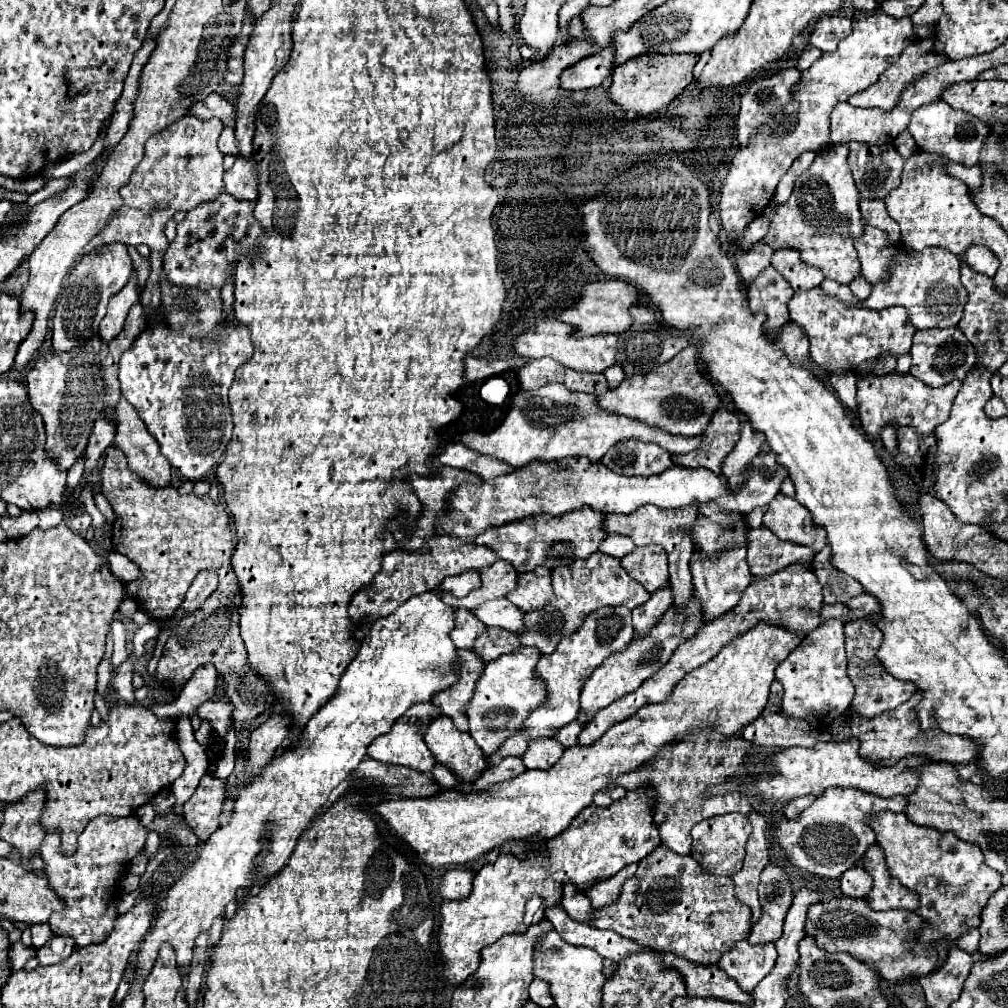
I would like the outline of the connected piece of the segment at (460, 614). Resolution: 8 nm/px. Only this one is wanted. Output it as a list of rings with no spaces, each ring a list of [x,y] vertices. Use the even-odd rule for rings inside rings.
[[[455,608],[455,628],[451,630],[449,638],[455,642],[457,648],[471,650],[475,638],[485,630],[485,626],[469,612],[463,608]]]

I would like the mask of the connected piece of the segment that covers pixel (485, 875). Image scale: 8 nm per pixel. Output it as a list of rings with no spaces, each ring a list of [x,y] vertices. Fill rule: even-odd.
[[[637,790],[627,792],[625,798],[613,802],[607,808],[595,804],[587,806],[571,826],[549,840],[549,850],[537,852],[529,850],[525,860],[515,858],[513,854],[499,854],[497,862],[485,864],[473,878],[473,888],[467,898],[461,900],[443,900],[441,902],[441,926],[437,944],[443,958],[443,976],[449,986],[459,986],[477,970],[479,952],[485,946],[491,946],[505,934],[521,934],[529,926],[525,924],[525,904],[535,896],[541,898],[541,908],[535,912],[533,924],[543,920],[543,910],[561,902],[563,884],[571,882],[579,890],[587,890],[595,882],[601,882],[617,874],[623,866],[639,862],[651,854],[659,844],[659,830],[653,822],[655,810],[655,792]],[[635,840],[633,848],[627,848],[625,842]]]

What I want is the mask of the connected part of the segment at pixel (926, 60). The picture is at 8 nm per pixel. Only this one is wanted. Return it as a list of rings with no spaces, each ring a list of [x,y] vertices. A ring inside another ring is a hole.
[[[931,38],[915,40],[915,42],[911,42],[911,44],[903,50],[903,54],[899,56],[899,60],[893,62],[893,64],[881,74],[881,78],[879,78],[873,86],[869,86],[867,90],[863,90],[863,92],[851,96],[847,102],[853,104],[853,106],[859,106],[859,108],[893,110],[895,104],[897,104],[897,100],[899,100],[901,90],[903,90],[907,84],[911,84],[915,78],[923,76],[927,70],[931,70],[931,68],[935,68],[935,66],[941,66],[943,62],[947,62],[947,56],[943,54],[943,46],[939,46],[937,40],[931,40]]]

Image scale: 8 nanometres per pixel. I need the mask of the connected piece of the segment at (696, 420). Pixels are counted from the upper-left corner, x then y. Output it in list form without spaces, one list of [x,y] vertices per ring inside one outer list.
[[[691,344],[667,364],[647,374],[635,374],[631,378],[625,378],[617,388],[607,390],[601,396],[595,396],[597,406],[611,414],[645,422],[647,426],[659,428],[669,434],[677,434],[677,436],[701,434],[703,428],[707,428],[711,414],[717,408],[721,408],[721,402],[713,384],[701,374],[697,366],[699,364],[697,352],[699,352],[697,346]]]

